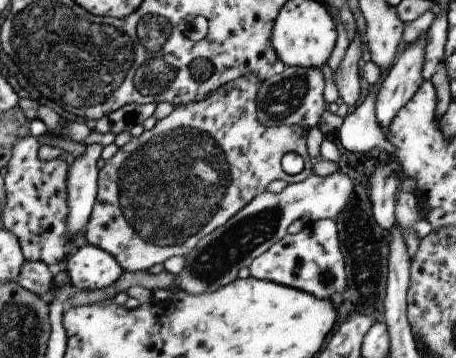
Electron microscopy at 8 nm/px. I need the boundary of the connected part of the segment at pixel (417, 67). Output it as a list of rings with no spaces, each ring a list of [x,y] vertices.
[[[427,32],[405,48],[391,70],[384,76],[375,102],[377,122],[384,134],[387,134],[389,122],[395,114],[411,100],[423,84],[425,42],[427,42]]]

